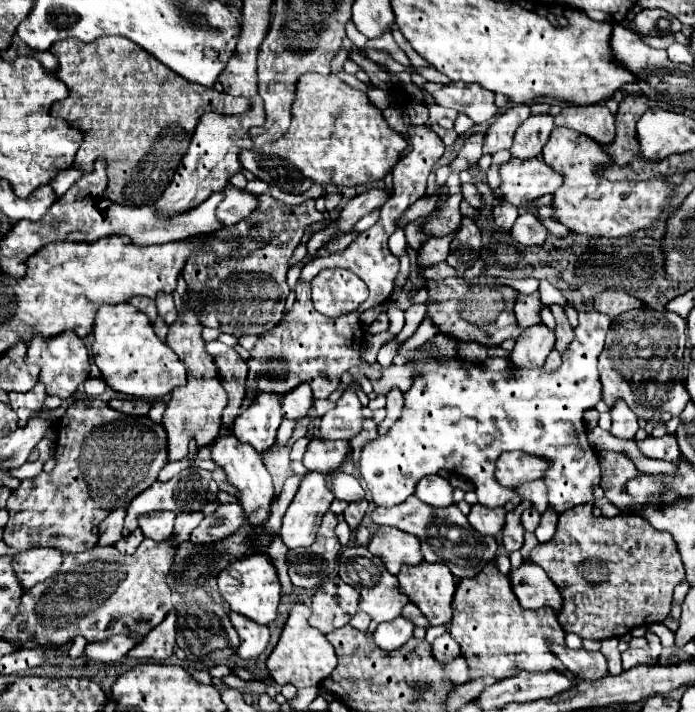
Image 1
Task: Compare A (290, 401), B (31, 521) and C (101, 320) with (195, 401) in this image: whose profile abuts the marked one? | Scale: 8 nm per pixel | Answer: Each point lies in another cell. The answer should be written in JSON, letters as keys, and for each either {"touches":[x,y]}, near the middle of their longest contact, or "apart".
{"A":"apart","B":{"touches":[167,441]},"C":{"touches":[182,364]}}

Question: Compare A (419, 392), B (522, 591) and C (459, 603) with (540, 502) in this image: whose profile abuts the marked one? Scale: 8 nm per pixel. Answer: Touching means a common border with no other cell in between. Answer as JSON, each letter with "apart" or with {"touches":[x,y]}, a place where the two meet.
{"A":{"touches":[547,492]},"B":"apart","C":"apart"}

